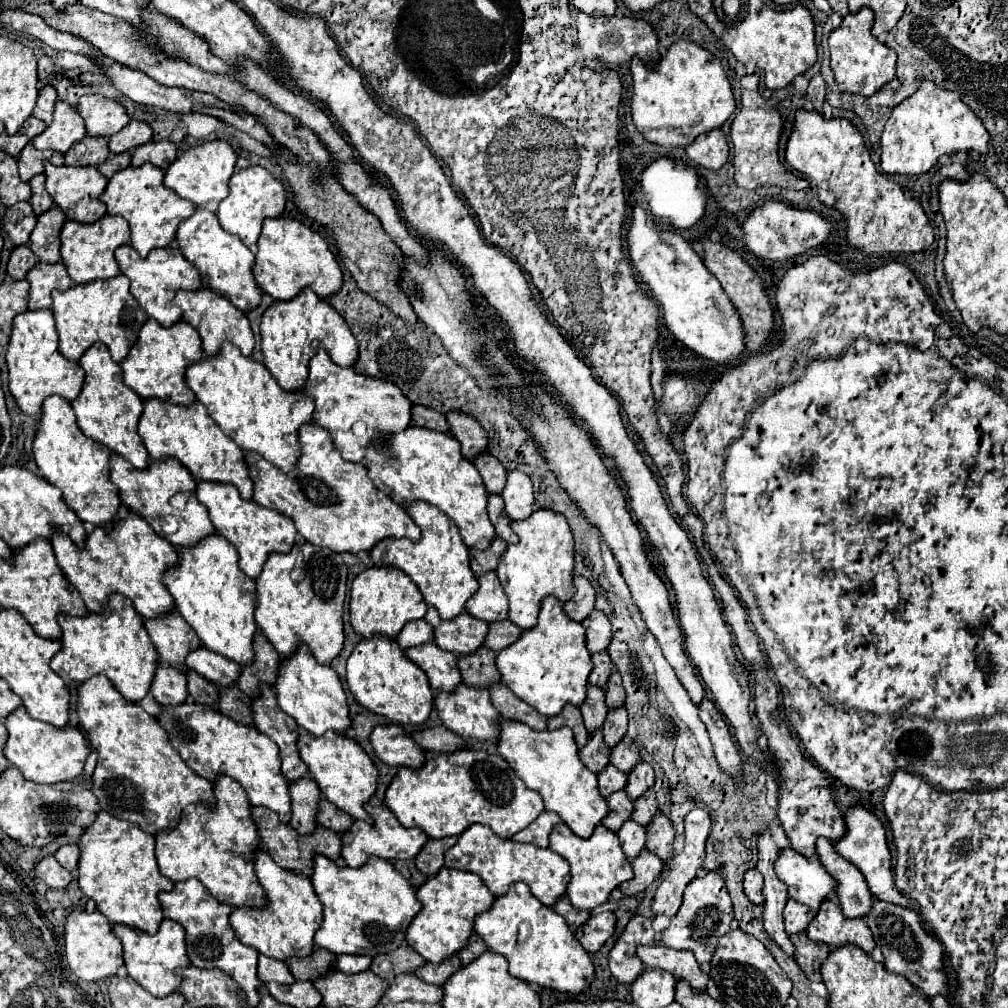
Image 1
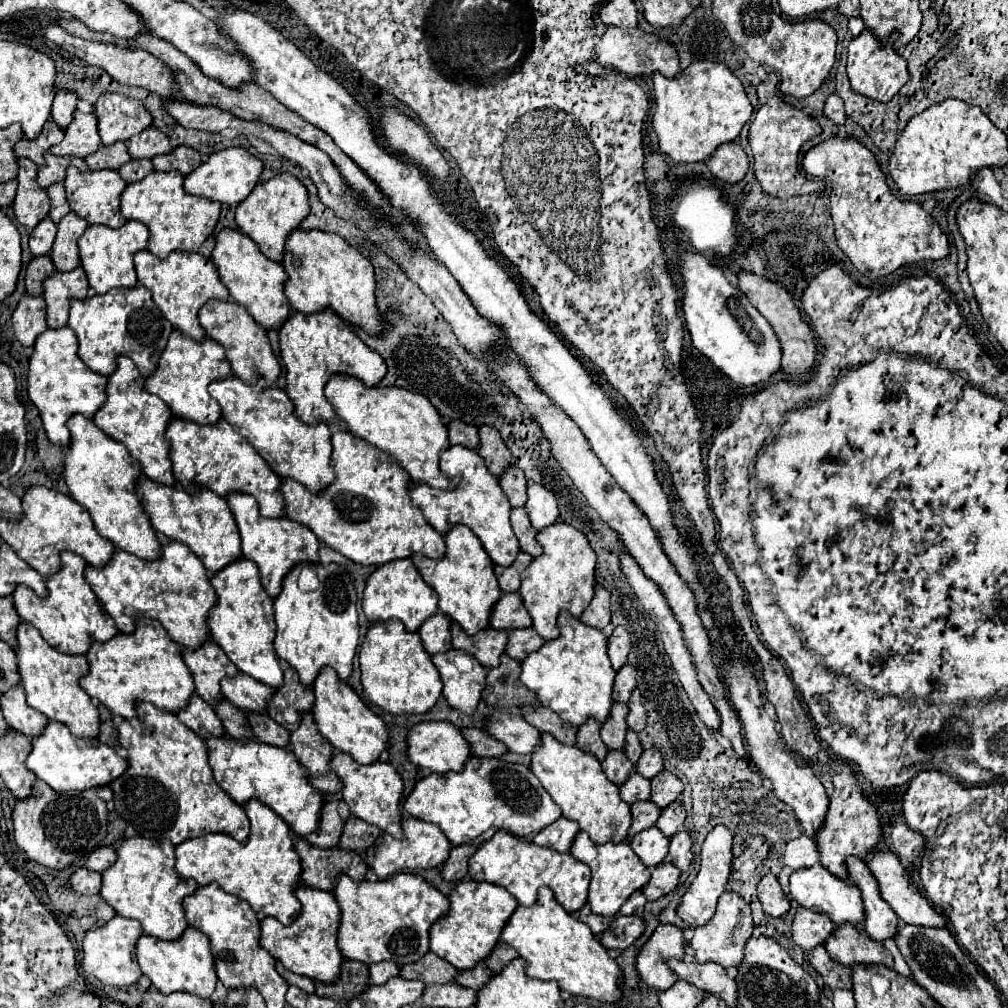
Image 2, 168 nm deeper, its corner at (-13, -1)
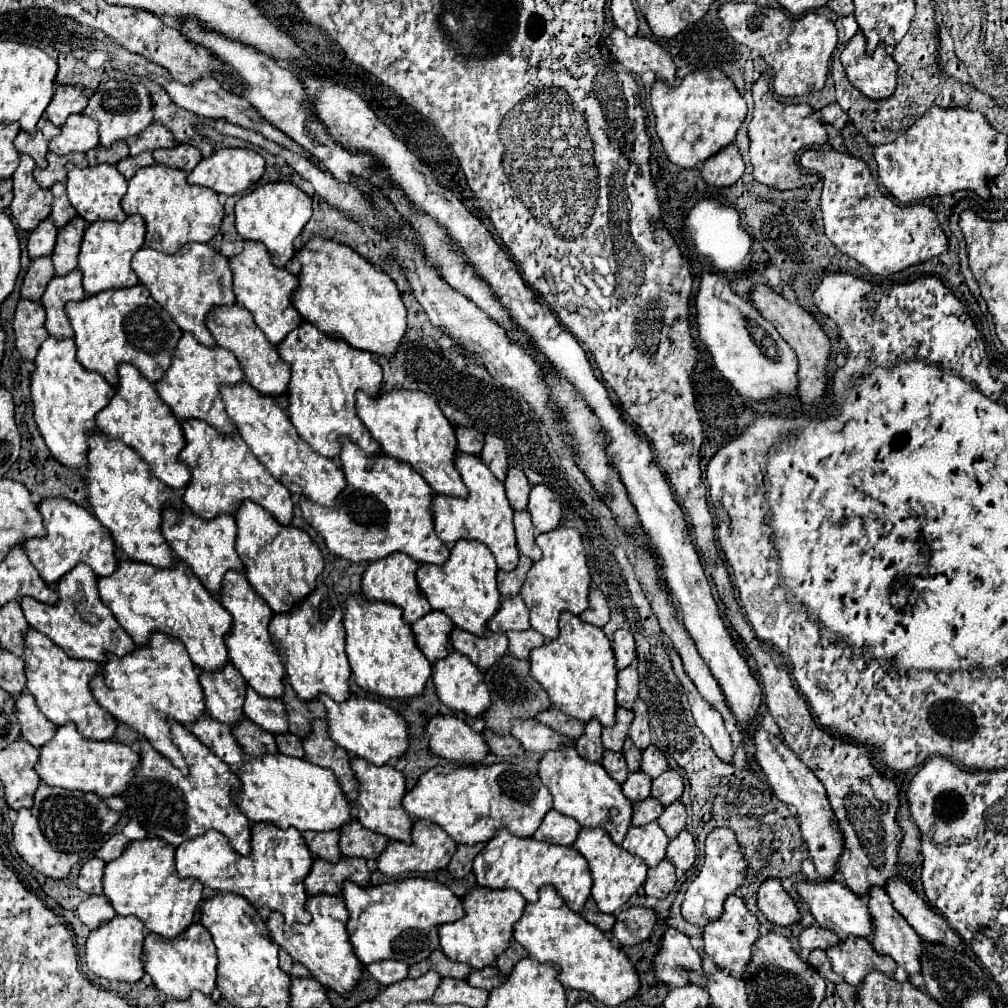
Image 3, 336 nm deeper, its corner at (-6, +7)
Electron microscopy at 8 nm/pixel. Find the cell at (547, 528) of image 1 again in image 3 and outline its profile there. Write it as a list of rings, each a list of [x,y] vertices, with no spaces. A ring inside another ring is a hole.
[[[556,527],[548,533],[536,537],[538,547],[542,549],[542,559],[536,561],[526,573],[520,597],[530,609],[530,625],[546,639],[558,635],[558,615],[570,611],[580,615],[588,607],[588,589],[590,589],[590,571],[584,555],[584,545],[578,529],[574,527]]]

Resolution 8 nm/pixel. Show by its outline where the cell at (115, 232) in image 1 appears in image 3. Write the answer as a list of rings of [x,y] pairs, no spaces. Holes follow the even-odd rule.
[[[130,215],[122,223],[94,221],[92,225],[88,225],[78,255],[78,269],[84,275],[84,291],[88,295],[96,295],[106,289],[136,285],[138,277],[130,267],[130,259],[142,245],[144,245],[144,221],[138,215]]]

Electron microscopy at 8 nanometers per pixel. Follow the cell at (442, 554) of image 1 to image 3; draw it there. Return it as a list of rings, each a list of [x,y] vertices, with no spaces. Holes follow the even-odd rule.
[[[460,539],[450,549],[450,557],[442,565],[422,563],[416,571],[418,587],[430,601],[432,609],[444,611],[458,629],[472,635],[482,635],[488,619],[500,605],[500,593],[496,587],[496,561],[486,545],[470,539]]]

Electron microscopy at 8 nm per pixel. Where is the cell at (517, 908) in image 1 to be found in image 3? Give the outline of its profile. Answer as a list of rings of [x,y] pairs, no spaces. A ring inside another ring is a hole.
[[[544,885],[538,891],[538,901],[524,907],[522,917],[514,923],[514,939],[540,963],[552,963],[560,969],[558,981],[568,989],[580,989],[594,995],[608,1007],[616,1007],[630,999],[638,987],[638,973],[628,957],[610,945],[610,939],[584,921],[578,913],[570,911],[558,897],[554,887]]]

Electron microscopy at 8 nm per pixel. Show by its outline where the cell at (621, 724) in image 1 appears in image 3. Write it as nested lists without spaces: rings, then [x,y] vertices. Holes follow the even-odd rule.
[[[626,737],[624,741],[624,749],[622,749],[624,757],[626,757],[626,765],[628,765],[628,771],[638,771],[640,769],[640,759],[642,759],[642,751],[634,747],[634,743],[630,741],[630,737]]]

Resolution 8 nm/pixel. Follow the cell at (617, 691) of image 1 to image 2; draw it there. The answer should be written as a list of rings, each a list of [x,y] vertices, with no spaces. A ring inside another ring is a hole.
[[[635,689],[633,695],[631,695],[631,701],[629,701],[629,715],[627,715],[627,725],[629,729],[633,729],[635,733],[641,733],[645,729],[645,721],[647,721],[647,711],[641,703],[641,695],[639,691]]]

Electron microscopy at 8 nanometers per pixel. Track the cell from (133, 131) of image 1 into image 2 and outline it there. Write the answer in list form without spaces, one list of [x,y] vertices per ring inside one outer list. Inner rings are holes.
[[[157,127],[145,129],[145,133],[139,133],[127,141],[129,155],[133,159],[153,159],[155,155],[171,153],[173,147],[165,133],[161,133]]]

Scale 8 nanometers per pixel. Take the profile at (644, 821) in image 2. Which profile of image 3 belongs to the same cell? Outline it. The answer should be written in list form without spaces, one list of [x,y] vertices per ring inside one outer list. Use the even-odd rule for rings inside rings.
[[[648,797],[644,801],[638,801],[634,803],[634,815],[632,815],[632,825],[646,825],[646,823],[652,823],[654,819],[658,819],[658,815],[662,813],[662,805],[654,799],[654,797]]]

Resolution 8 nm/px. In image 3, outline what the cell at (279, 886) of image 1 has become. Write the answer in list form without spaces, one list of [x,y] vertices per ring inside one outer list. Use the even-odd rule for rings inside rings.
[[[310,895],[306,899],[306,909],[312,915],[312,921],[308,925],[294,923],[290,927],[284,927],[280,915],[270,915],[266,921],[270,937],[280,949],[288,951],[294,961],[302,963],[316,981],[322,981],[324,987],[338,993],[348,993],[358,983],[358,965],[362,963],[358,957],[354,957],[354,951],[350,949],[350,941],[346,937],[346,905],[342,905],[342,899],[338,895]]]

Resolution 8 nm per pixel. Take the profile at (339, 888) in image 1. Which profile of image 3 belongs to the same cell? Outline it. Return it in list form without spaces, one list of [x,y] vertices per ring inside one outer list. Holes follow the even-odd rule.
[[[408,877],[372,887],[344,881],[342,899],[350,913],[346,925],[350,943],[364,965],[380,959],[396,959],[408,965],[424,961],[440,947],[436,925],[458,921],[464,915],[460,899],[446,885],[424,877]]]

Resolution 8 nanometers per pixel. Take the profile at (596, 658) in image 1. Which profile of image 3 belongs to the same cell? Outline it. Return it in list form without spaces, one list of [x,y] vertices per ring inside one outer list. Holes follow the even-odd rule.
[[[626,667],[618,671],[618,687],[616,687],[616,703],[620,707],[632,709],[634,699],[638,697],[638,673],[634,667]]]

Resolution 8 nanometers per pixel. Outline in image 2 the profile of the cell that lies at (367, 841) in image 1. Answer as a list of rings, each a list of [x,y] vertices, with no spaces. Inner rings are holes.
[[[407,817],[407,819],[403,819],[403,831],[405,831],[405,839],[403,841],[393,839],[391,835],[383,835],[379,845],[367,851],[367,865],[375,871],[375,875],[379,879],[391,877],[391,875],[401,873],[401,871],[441,867],[447,861],[451,843],[447,841],[447,837],[441,833],[441,829],[437,825],[425,823],[425,821],[417,821],[415,817]]]

